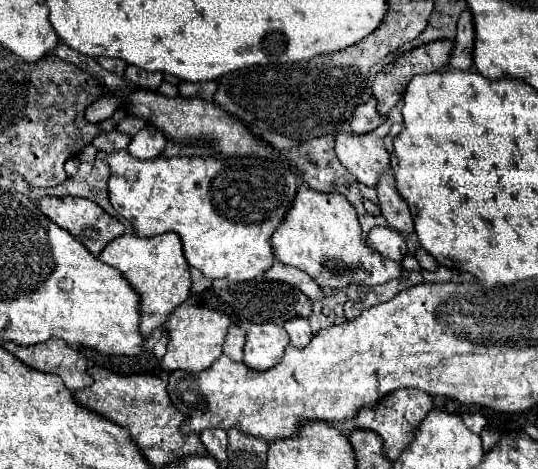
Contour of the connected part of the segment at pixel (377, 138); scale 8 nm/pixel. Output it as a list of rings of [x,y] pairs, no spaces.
[[[400,103],[388,113],[386,123],[378,129],[356,135],[356,133],[338,133],[334,139],[334,151],[338,161],[364,185],[374,187],[378,183],[380,173],[388,169],[390,155],[384,149],[384,137],[388,135],[394,123],[400,123]]]

